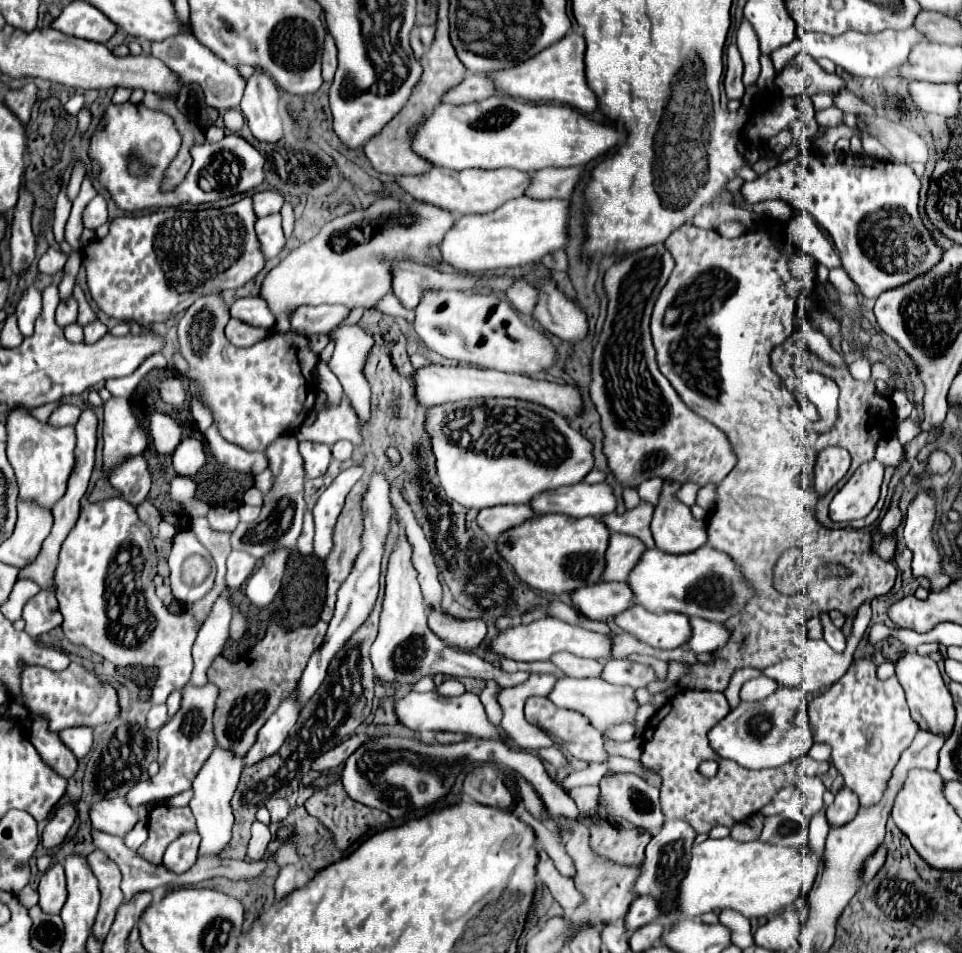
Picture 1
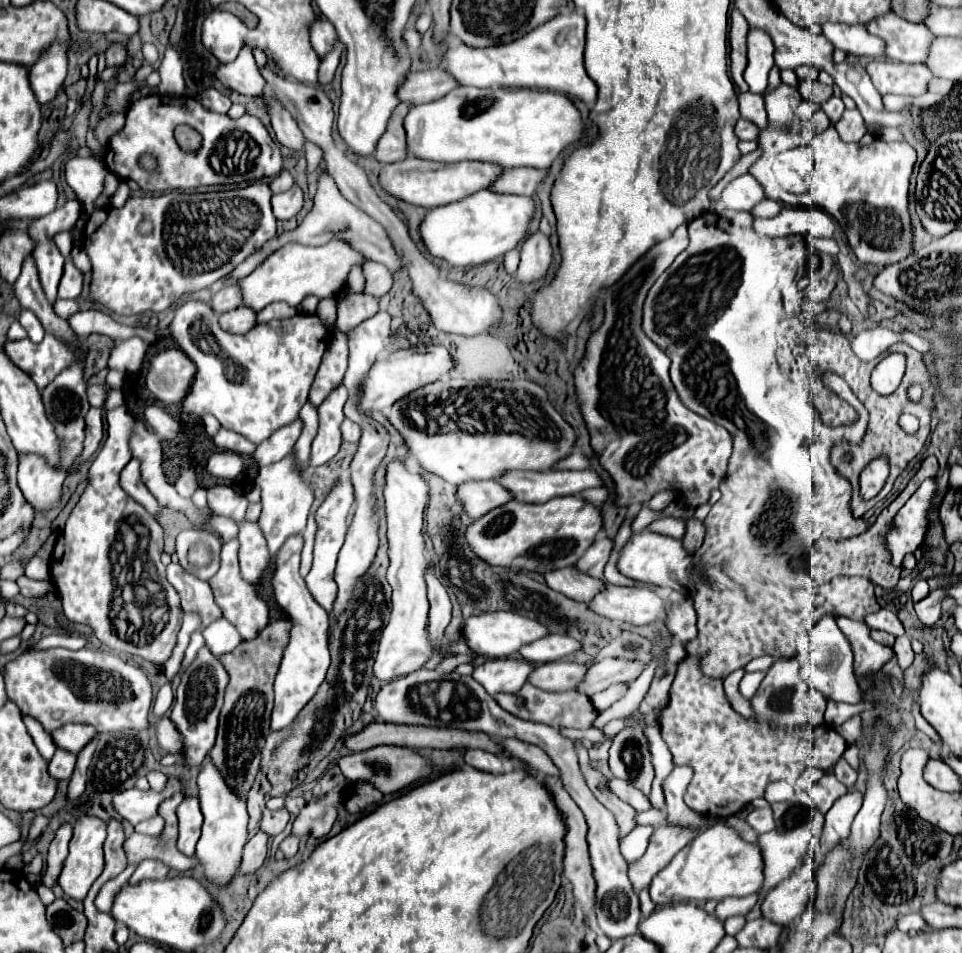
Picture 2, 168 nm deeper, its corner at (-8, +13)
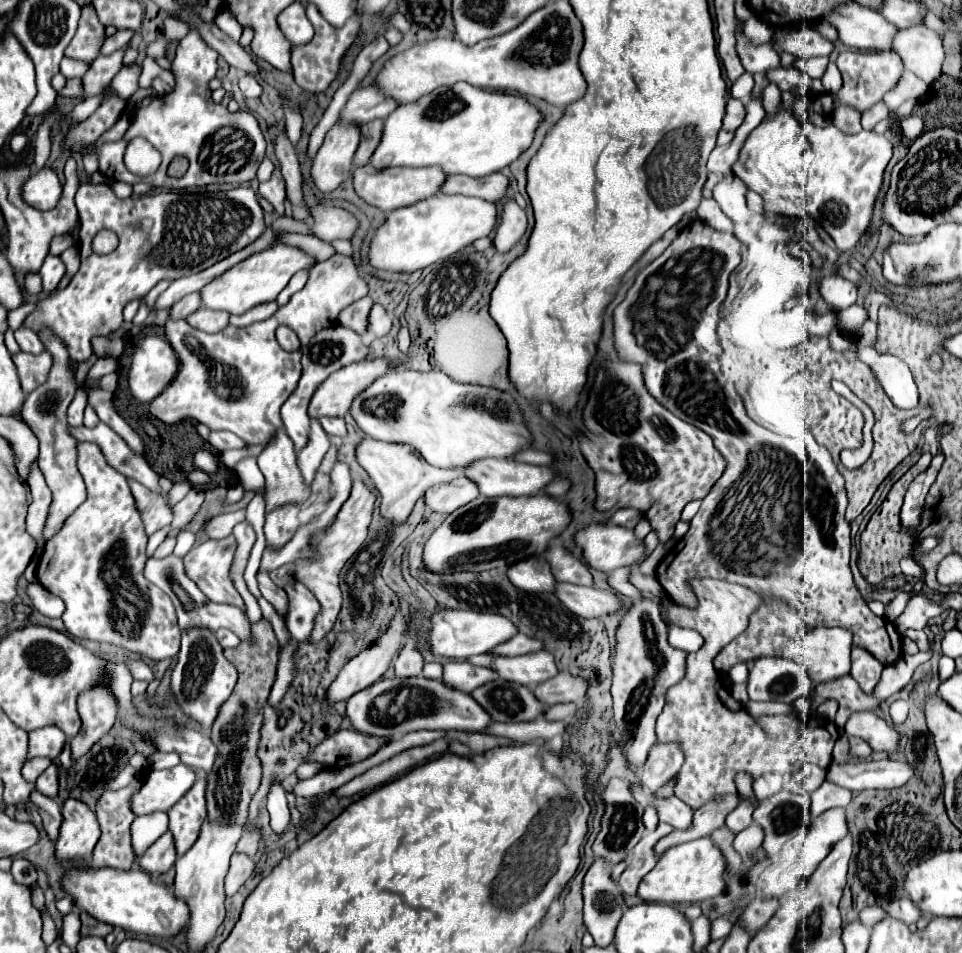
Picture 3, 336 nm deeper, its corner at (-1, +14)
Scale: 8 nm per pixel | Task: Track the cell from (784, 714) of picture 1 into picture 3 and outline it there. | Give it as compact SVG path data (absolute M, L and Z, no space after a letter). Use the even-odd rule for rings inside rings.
M760 657L750 665L748 675L748 697L752 701L780 701L780 703L792 703L798 697L808 697L814 683L804 669L804 665L784 659L784 657Z

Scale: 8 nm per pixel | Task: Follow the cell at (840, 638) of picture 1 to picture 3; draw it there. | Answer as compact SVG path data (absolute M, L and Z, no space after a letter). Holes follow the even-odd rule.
M852 647L852 669L850 669L850 675L856 679L856 683L860 685L860 689L866 695L874 693L874 687L880 681L882 669L884 669L884 665L880 665L880 661L876 661L876 657L868 655L866 649Z

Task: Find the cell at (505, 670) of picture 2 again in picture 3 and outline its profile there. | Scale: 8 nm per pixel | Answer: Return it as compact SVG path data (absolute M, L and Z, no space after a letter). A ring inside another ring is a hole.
M450 661L444 663L442 683L462 693L472 693L476 685L484 685L484 681L490 681L494 677L496 675L492 675L490 669L480 669L468 661Z

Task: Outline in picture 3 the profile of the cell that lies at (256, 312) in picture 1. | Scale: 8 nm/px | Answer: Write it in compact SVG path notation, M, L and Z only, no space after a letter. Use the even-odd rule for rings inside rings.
M190 293L186 297L182 297L178 303L174 303L170 307L168 319L180 319L180 317L188 317L188 313L194 313L200 307L200 297L198 293Z

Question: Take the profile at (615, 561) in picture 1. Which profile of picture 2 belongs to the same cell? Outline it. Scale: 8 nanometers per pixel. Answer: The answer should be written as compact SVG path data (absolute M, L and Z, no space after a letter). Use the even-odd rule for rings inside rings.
M601 532L595 540L595 544L591 546L591 550L587 550L587 554L579 560L579 570L583 570L585 574L591 574L595 578L603 578L603 570L605 564L611 556L613 550L613 540L605 536L605 532Z

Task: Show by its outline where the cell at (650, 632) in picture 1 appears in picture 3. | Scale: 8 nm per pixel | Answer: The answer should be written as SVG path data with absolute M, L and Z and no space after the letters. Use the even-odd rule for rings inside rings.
M556 583L554 595L560 603L580 617L602 617L620 607L620 597L614 591L600 591L596 587L580 587L568 583Z

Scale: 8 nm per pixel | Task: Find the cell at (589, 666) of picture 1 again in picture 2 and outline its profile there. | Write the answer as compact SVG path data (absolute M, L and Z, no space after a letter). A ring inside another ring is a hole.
M549 634L547 638L541 638L541 640L535 640L527 646L523 646L523 650L519 650L519 654L527 662L545 664L545 662L563 660L565 656L573 656L579 650L581 650L581 644L575 638L563 636L563 634Z

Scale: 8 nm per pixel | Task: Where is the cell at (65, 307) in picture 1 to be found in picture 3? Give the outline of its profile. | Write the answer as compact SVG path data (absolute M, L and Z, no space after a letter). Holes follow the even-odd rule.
M48 255L44 259L44 265L40 267L40 275L42 275L42 291L44 293L52 293L56 289L56 285L60 283L60 279L64 277L66 267L62 263L60 257Z

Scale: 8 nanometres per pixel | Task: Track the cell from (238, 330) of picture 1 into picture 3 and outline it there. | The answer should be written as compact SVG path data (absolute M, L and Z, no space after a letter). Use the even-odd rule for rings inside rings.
M198 309L192 315L186 317L188 325L192 325L194 329L206 331L206 333L216 333L222 331L228 325L228 313L218 313L218 311L210 311L210 309Z

